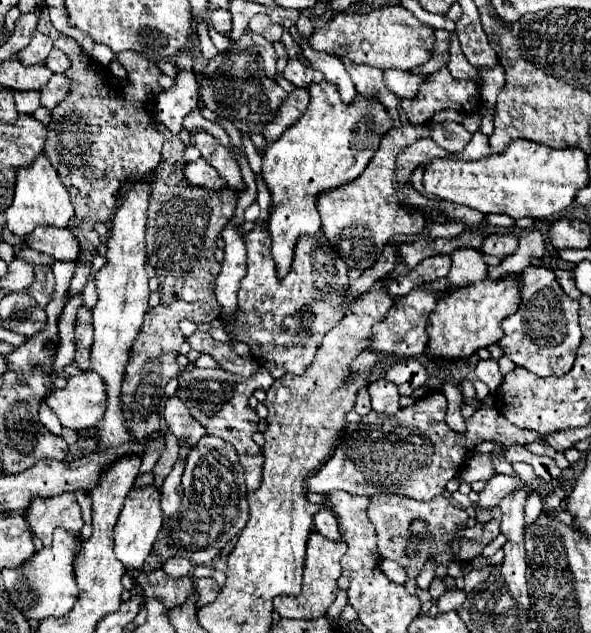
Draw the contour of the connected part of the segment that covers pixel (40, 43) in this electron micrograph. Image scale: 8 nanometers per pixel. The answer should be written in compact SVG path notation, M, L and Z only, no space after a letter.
M34 30L30 44L18 54L18 58L20 58L20 62L26 64L26 66L44 64L44 60L46 60L46 56L48 56L50 50L52 50L52 40L50 40L46 34Z

